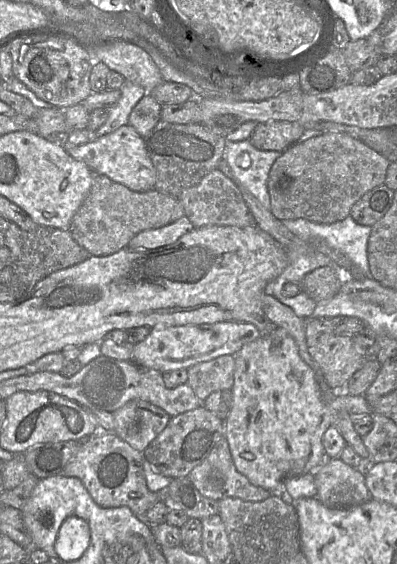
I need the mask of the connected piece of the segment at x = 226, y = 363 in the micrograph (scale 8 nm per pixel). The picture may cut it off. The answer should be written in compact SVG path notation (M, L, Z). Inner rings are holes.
M224 355L190 367L187 383L203 402L211 393L231 390L234 383L235 358Z

